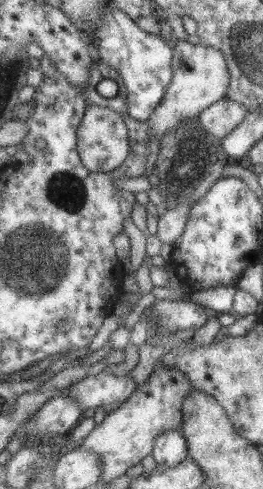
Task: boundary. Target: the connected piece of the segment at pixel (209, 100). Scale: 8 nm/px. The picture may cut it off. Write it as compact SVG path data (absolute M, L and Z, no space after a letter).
M177 38L172 49L171 71L172 77L164 95L160 97L160 103L152 111L152 115L146 119L149 125L148 133L155 135L156 139L192 116L197 116L216 101L223 101L226 89L228 89L228 67L222 56L222 52L216 48L206 47L200 43L190 44L187 40Z

